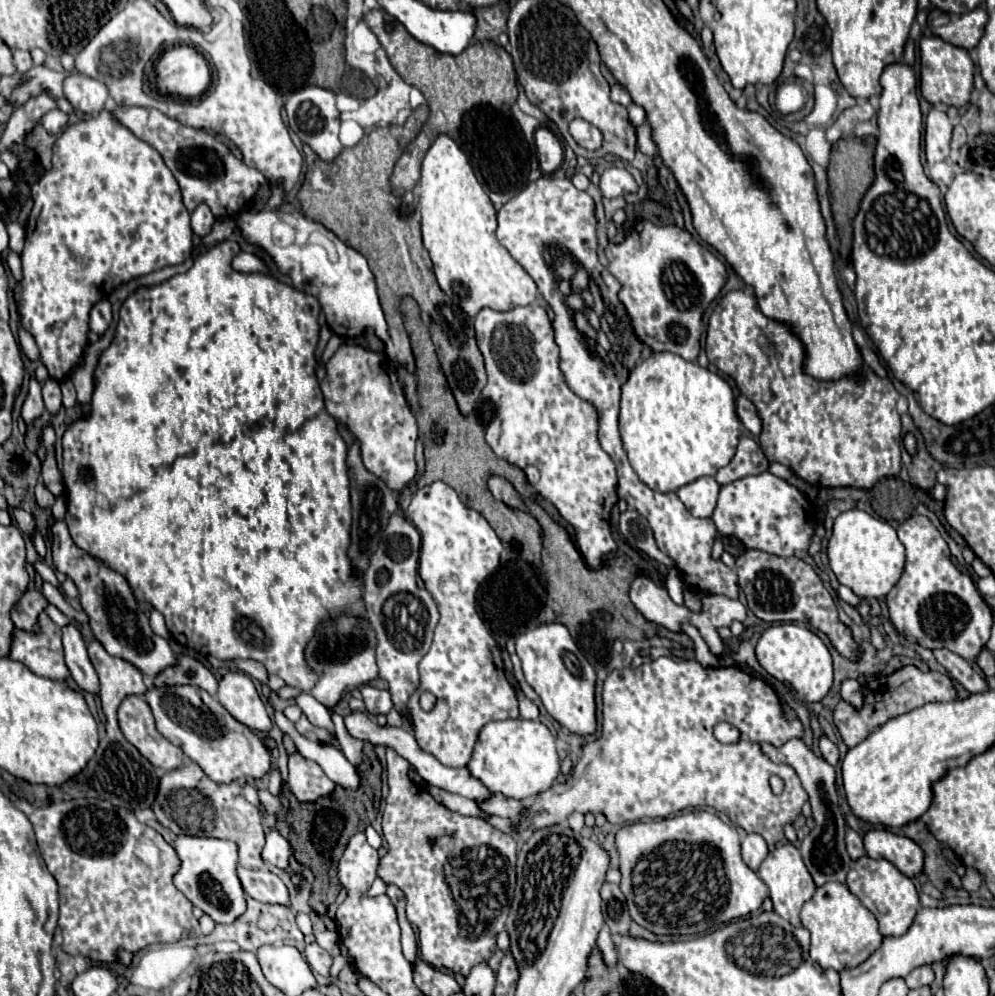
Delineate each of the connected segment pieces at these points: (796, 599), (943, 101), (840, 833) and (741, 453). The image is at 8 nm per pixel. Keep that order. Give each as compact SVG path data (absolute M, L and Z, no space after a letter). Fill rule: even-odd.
M750 549L742 555L736 557L736 575L738 575L738 585L746 595L748 609L762 621L776 623L776 621L800 621L800 623L810 623L818 631L822 631L832 647L846 659L858 661L860 651L858 643L852 637L850 627L846 627L838 619L838 609L836 603L830 595L830 591L824 587L822 579L816 575L816 571L802 559L798 557L778 557L770 555L764 551Z
M932 35L920 41L920 93L930 105L954 105L962 107L970 101L974 79L974 63L966 49L946 43L944 39Z
M790 739L788 743L784 743L780 747L780 753L784 755L784 761L794 767L794 771L798 773L802 787L806 789L808 797L810 797L810 805L812 805L812 813L814 813L814 823L816 827L810 831L810 835L802 841L800 845L800 853L802 859L814 879L814 883L820 887L824 883L830 881L846 881L846 873L850 871L852 859L846 853L846 845L844 845L844 835L846 835L846 825L844 825L844 817L840 813L838 807L838 795L836 795L836 787L834 787L834 767L828 765L824 759L820 759L818 755L814 755L802 739Z
M742 437L738 443L738 451L736 451L734 459L726 467L722 467L714 475L714 479L718 485L726 485L726 483L732 483L744 475L760 475L768 469L768 465L770 465L770 461L762 453L756 439Z

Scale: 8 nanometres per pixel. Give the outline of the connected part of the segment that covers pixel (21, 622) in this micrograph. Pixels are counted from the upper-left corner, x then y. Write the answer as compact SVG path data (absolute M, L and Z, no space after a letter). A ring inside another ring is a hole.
M34 589L34 591L26 591L20 601L12 607L10 611L10 617L12 617L12 623L20 629L26 629L26 631L36 631L36 619L38 619L38 613L44 611L48 605L48 601L44 599L44 595Z

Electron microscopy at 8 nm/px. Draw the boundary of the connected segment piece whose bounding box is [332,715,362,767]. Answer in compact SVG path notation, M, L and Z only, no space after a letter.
M332 715L332 721L334 721L334 727L336 727L336 735L338 735L338 743L342 747L342 753L346 755L346 759L354 767L358 767L362 763L362 741L348 735L348 729L346 729L344 719L340 715Z

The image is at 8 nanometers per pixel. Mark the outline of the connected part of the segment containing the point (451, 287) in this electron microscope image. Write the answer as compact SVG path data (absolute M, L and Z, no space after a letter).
M438 135L432 147L428 149L422 163L422 179L415 188L407 192L403 201L411 211L420 209L420 225L424 247L430 253L434 275L438 279L444 295L458 299L460 307L468 317L476 317L480 309L490 307L494 311L510 311L514 307L530 305L538 299L538 287L532 277L508 255L508 251L496 239L496 209L492 205L484 184L479 182L468 163L468 157L460 151L460 147L448 137Z

